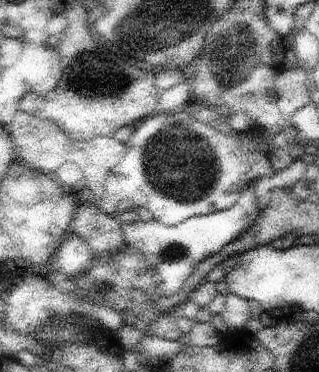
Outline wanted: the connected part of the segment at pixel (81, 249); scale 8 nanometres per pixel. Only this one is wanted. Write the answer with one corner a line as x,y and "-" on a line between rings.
69,235
55,255
56,266
59,266
59,272
65,277
73,278
75,275
82,275
89,268
93,257
93,249
85,237

